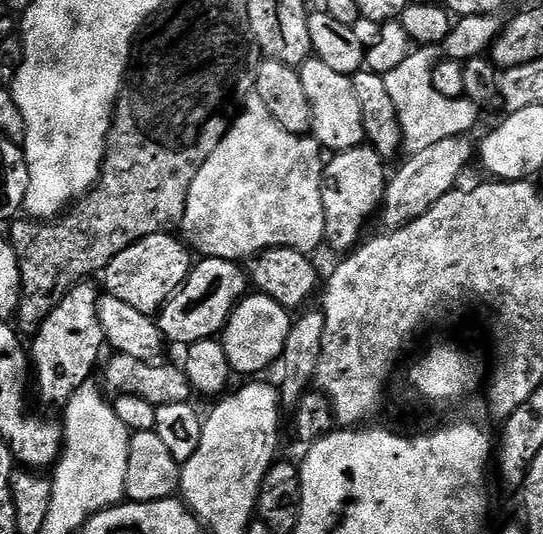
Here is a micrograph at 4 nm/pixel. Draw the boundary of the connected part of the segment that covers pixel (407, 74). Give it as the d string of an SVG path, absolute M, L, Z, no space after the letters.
M412 51L396 69L382 75L385 87L397 106L399 125L403 131L403 148L408 153L426 150L445 138L468 135L471 127L479 120L480 105L463 96L445 98L438 90L433 90L433 80L429 75L429 63L423 52Z

